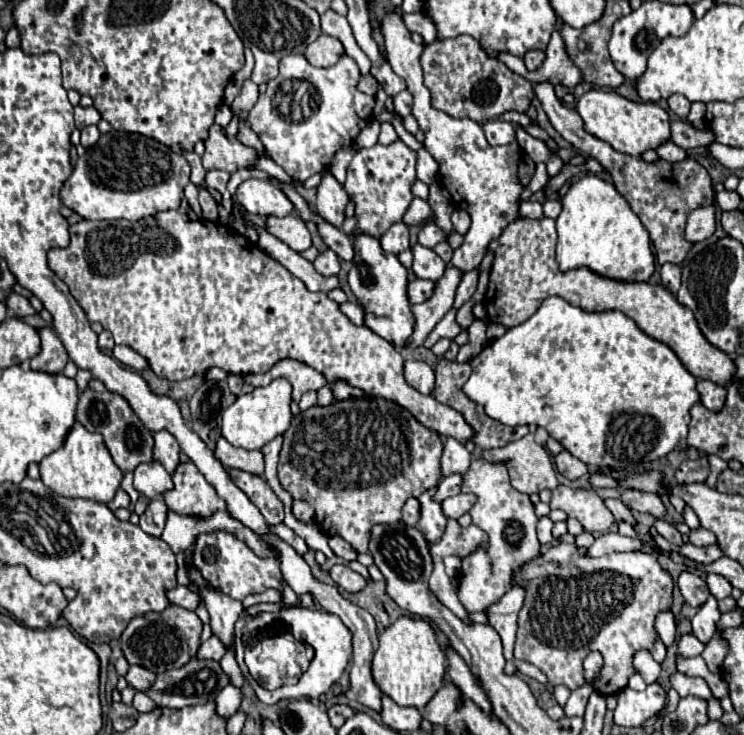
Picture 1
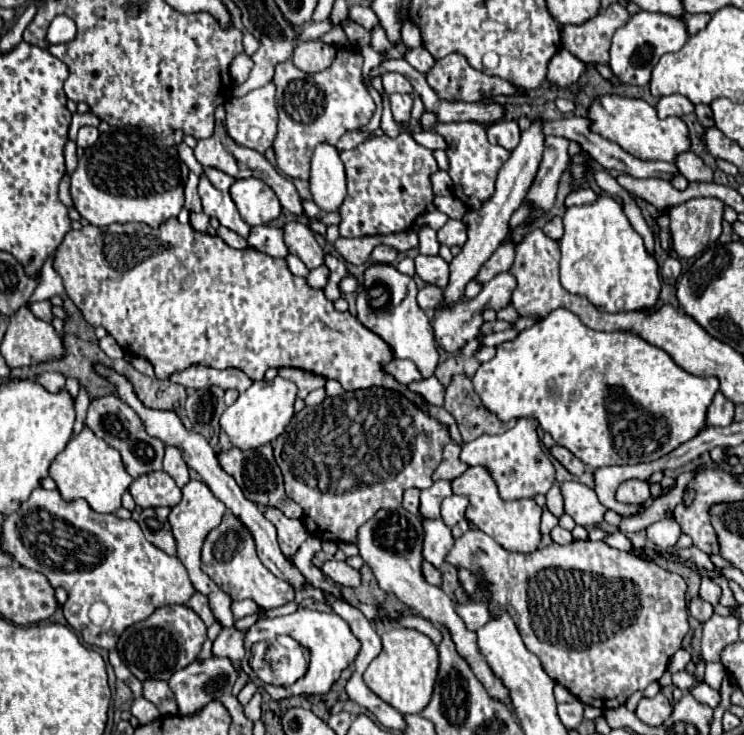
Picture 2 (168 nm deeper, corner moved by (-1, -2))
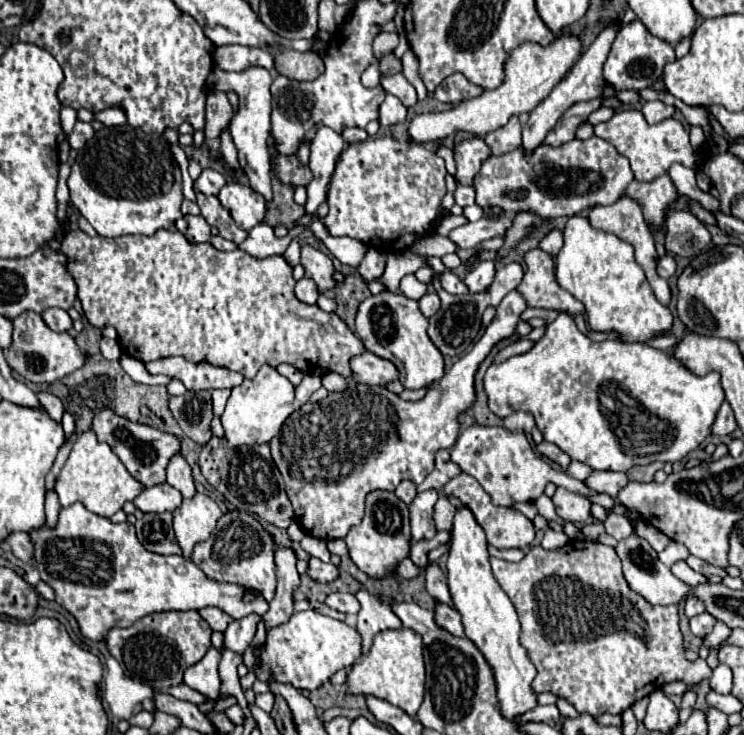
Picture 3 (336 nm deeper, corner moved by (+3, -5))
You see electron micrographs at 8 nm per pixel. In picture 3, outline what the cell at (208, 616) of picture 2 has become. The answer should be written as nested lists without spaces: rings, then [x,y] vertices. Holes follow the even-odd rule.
[[[213,606],[201,608],[199,614],[201,614],[201,618],[211,626],[211,630],[217,630],[217,632],[223,632],[223,630],[229,626],[229,622],[231,622],[231,618],[229,618],[223,610],[213,608]]]

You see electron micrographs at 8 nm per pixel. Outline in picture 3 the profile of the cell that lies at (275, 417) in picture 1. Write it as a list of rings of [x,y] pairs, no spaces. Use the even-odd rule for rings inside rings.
[[[263,366],[253,380],[243,380],[243,384],[231,390],[231,398],[221,414],[221,424],[225,430],[225,440],[231,448],[253,446],[271,442],[271,438],[281,430],[285,420],[295,410],[293,384],[281,376],[273,366]]]

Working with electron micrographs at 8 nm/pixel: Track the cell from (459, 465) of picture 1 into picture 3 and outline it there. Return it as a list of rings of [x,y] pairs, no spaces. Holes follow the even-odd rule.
[[[439,450],[437,452],[437,458],[435,458],[435,470],[417,486],[417,490],[429,490],[429,488],[435,488],[435,490],[441,490],[451,478],[455,478],[457,474],[461,472],[461,468],[451,462],[451,456],[449,456],[449,450]]]

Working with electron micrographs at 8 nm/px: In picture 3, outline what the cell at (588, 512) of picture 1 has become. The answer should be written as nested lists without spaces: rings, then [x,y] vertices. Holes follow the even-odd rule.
[[[557,488],[553,496],[553,504],[555,504],[557,516],[563,518],[565,522],[585,524],[591,518],[591,502],[583,496],[571,494],[565,488]]]

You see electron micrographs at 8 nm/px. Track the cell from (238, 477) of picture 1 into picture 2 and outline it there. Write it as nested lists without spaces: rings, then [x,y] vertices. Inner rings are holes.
[[[267,507],[265,509],[265,517],[275,525],[277,529],[277,541],[279,547],[283,551],[283,555],[287,555],[287,561],[293,563],[295,551],[301,547],[301,543],[309,537],[305,525],[299,519],[287,519],[281,511]]]

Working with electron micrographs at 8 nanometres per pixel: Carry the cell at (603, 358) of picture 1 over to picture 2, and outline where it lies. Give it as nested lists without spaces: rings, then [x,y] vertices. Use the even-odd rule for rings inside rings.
[[[555,309],[515,341],[497,347],[497,355],[483,363],[473,377],[475,393],[501,421],[533,417],[557,445],[569,449],[587,467],[635,465],[655,461],[705,429],[707,407],[719,391],[715,377],[697,377],[683,371],[663,349],[631,331],[603,333],[585,327],[567,309]]]

